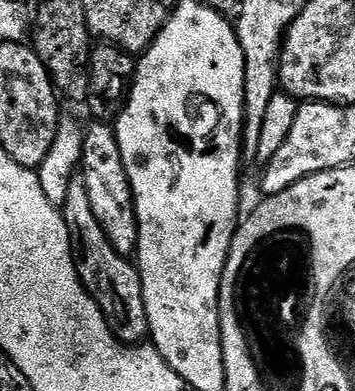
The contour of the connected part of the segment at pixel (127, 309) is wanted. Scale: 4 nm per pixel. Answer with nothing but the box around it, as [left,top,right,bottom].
[61,176,149,344]

